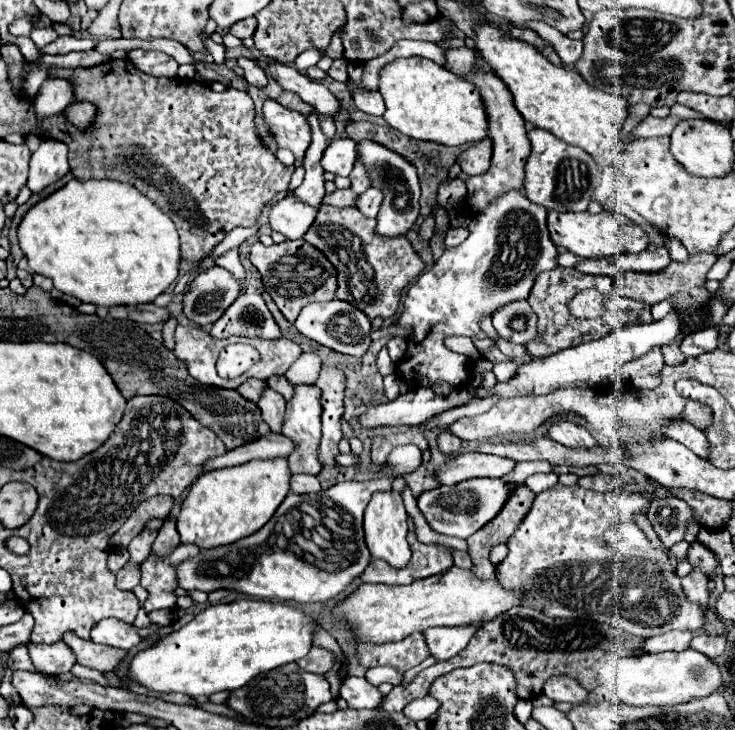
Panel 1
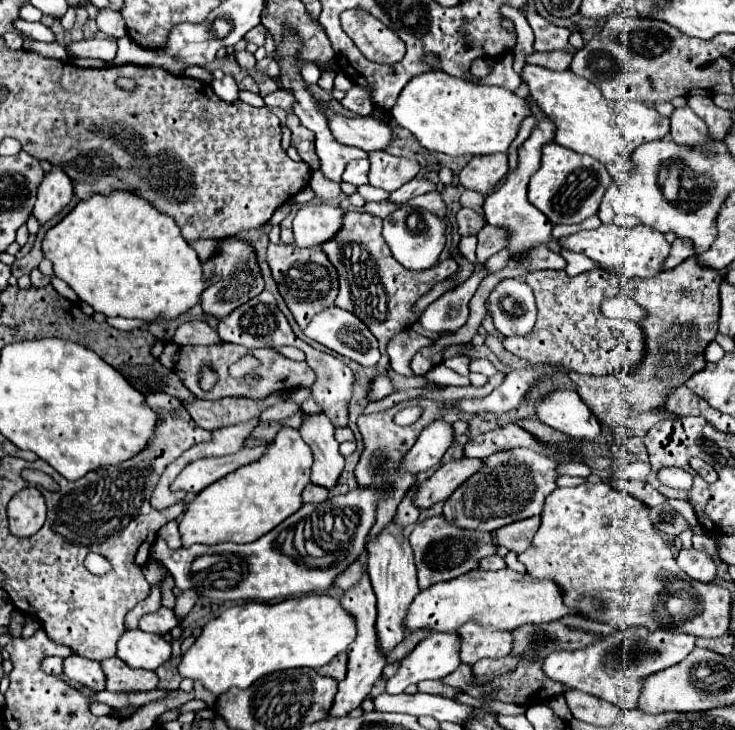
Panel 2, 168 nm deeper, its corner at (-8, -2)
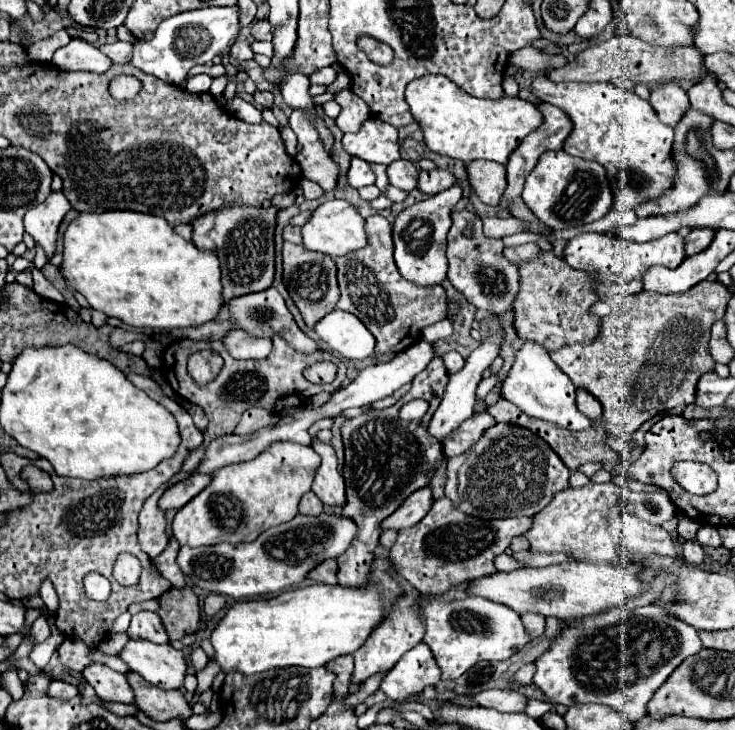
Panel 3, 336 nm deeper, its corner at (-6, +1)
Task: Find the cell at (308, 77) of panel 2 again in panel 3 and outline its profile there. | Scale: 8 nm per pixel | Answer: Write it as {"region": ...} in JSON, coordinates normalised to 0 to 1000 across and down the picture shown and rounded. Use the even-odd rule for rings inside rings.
{"region":[[[442,92],[439,97],[431,97],[423,103],[423,114],[429,114],[429,108],[431,108],[434,116],[450,116],[456,111],[456,105],[459,105],[459,97],[453,92]]]}

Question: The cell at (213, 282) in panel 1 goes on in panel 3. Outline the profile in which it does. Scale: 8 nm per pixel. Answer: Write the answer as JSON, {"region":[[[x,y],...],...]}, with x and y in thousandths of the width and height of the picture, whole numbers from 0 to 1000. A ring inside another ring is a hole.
{"region":[[[309,284],[263,300],[263,333],[290,344],[301,358],[301,388],[306,412],[336,401],[361,399],[374,382],[374,308],[380,284]]]}

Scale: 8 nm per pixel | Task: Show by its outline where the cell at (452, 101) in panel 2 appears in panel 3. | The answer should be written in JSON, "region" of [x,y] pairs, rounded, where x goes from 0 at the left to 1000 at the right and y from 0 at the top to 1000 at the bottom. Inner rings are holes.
{"region":[[[576,103],[554,116],[551,130],[562,160],[578,182],[581,201],[597,212],[608,212],[633,223],[663,218],[690,226],[693,212],[706,201],[709,190],[714,190],[739,168],[739,158],[720,138],[706,133],[684,133],[679,138],[652,136],[633,127],[605,103]]]}

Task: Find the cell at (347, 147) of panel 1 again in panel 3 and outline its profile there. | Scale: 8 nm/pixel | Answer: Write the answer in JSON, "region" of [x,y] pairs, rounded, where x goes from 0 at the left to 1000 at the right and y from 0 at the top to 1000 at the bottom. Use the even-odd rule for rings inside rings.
{"region":[[[486,215],[478,218],[478,232],[475,232],[472,242],[475,242],[475,253],[483,256],[483,259],[510,251],[510,237],[502,229],[502,223],[494,221],[494,218],[486,218]]]}

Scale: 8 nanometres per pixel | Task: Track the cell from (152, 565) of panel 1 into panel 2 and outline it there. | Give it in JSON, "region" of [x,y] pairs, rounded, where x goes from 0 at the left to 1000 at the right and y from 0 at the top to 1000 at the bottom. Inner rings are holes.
{"region":[[[219,830],[219,836],[214,836],[208,841],[200,841],[200,844],[195,844],[189,849],[189,860],[195,866],[208,866],[208,868],[211,866],[214,868],[224,868],[224,866],[230,866],[238,858],[241,858],[241,849],[238,849],[235,836],[227,836],[222,830]]]}

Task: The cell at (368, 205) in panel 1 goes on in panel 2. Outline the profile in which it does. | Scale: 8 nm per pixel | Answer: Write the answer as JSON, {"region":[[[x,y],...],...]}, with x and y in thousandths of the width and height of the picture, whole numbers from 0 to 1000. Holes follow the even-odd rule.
{"region":[[[559,247],[554,252],[548,252],[543,260],[532,263],[529,266],[529,277],[537,277],[537,279],[551,279],[556,277],[559,271],[570,268],[570,266],[578,266],[578,263],[586,263],[592,260],[592,252],[589,249],[581,249],[581,247]]]}

